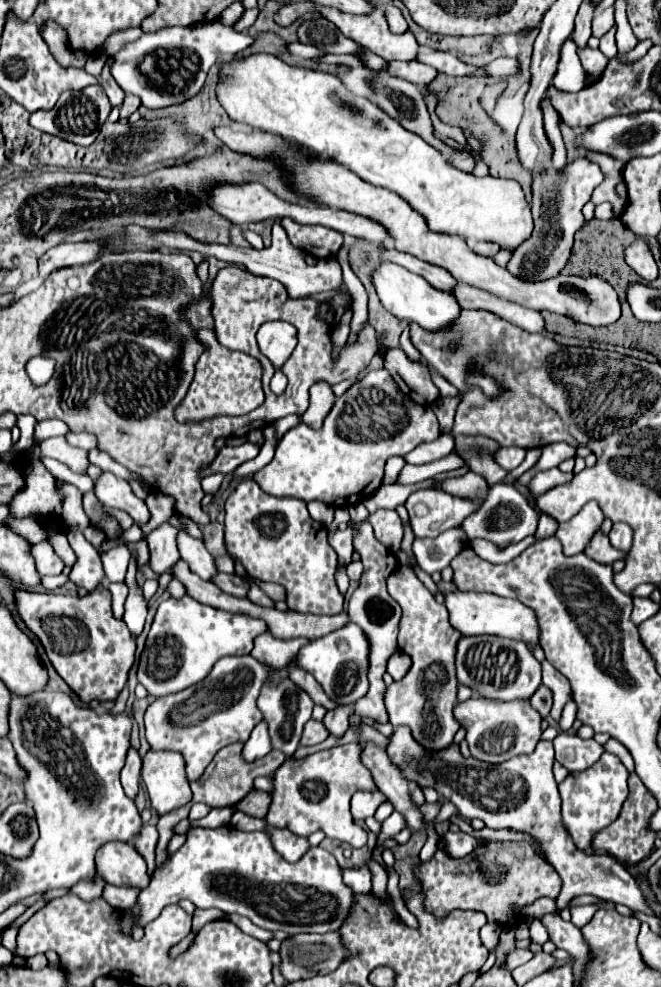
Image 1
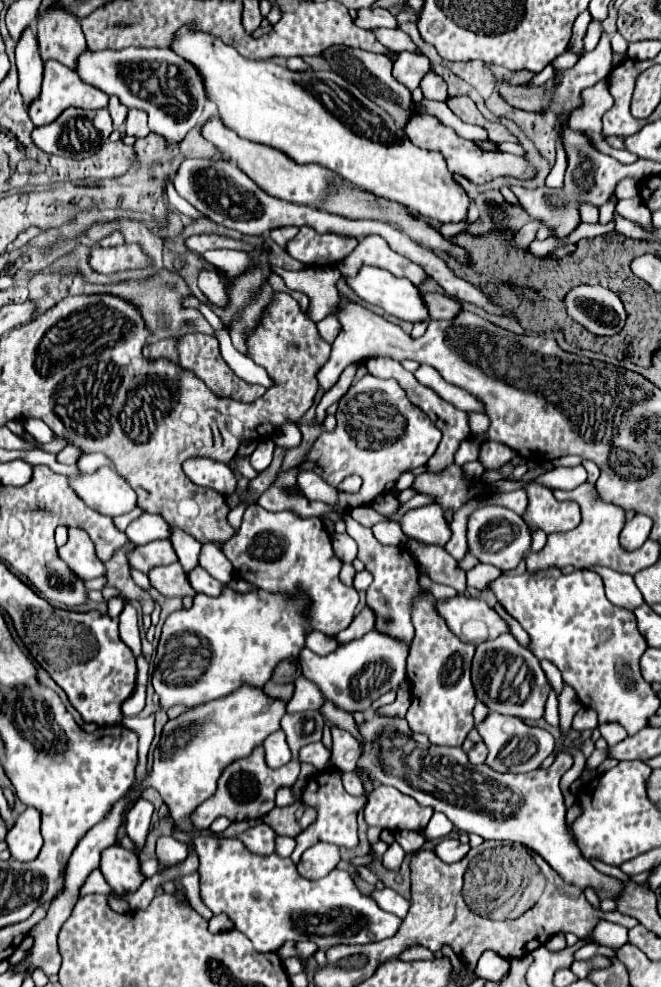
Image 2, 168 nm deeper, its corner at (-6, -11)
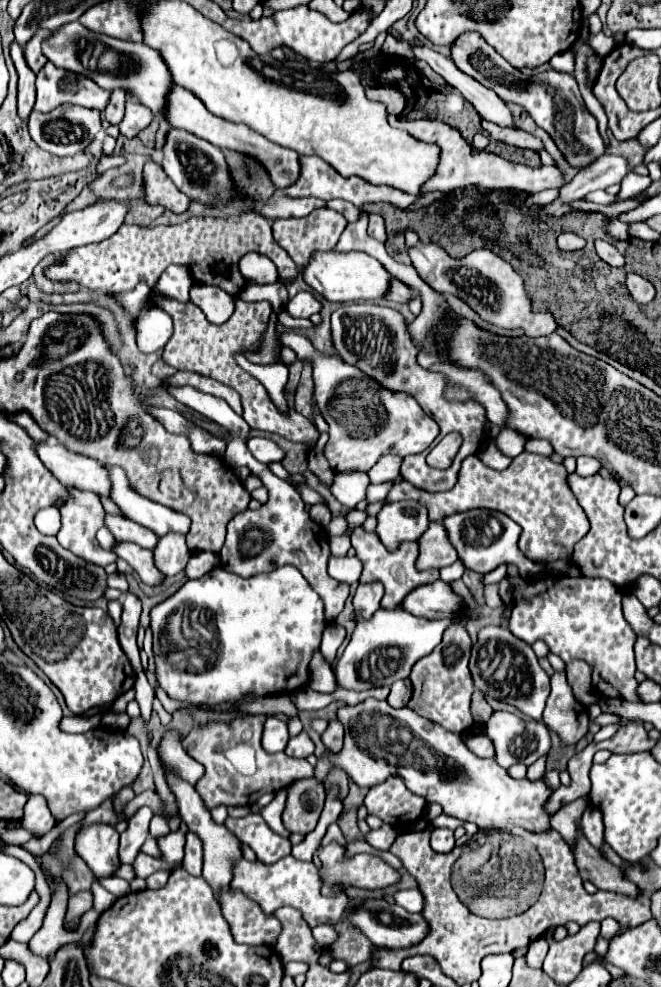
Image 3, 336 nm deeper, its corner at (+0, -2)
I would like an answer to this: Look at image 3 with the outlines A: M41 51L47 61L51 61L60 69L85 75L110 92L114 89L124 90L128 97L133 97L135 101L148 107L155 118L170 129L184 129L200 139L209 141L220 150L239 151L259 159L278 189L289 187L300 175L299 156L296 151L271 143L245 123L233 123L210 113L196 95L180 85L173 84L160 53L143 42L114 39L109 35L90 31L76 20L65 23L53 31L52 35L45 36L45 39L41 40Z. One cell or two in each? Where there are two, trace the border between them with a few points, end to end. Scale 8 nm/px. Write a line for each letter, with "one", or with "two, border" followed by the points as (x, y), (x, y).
A: two, border (173, 85), (167, 90), (163, 108), (160, 112), (161, 121)

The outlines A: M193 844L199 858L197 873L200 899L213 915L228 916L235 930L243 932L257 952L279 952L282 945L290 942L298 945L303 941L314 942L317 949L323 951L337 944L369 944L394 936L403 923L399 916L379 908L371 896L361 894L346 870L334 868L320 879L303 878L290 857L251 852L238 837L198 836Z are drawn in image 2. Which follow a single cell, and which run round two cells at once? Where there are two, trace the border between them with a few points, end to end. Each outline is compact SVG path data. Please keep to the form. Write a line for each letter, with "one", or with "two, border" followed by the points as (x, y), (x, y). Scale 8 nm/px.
A: one

